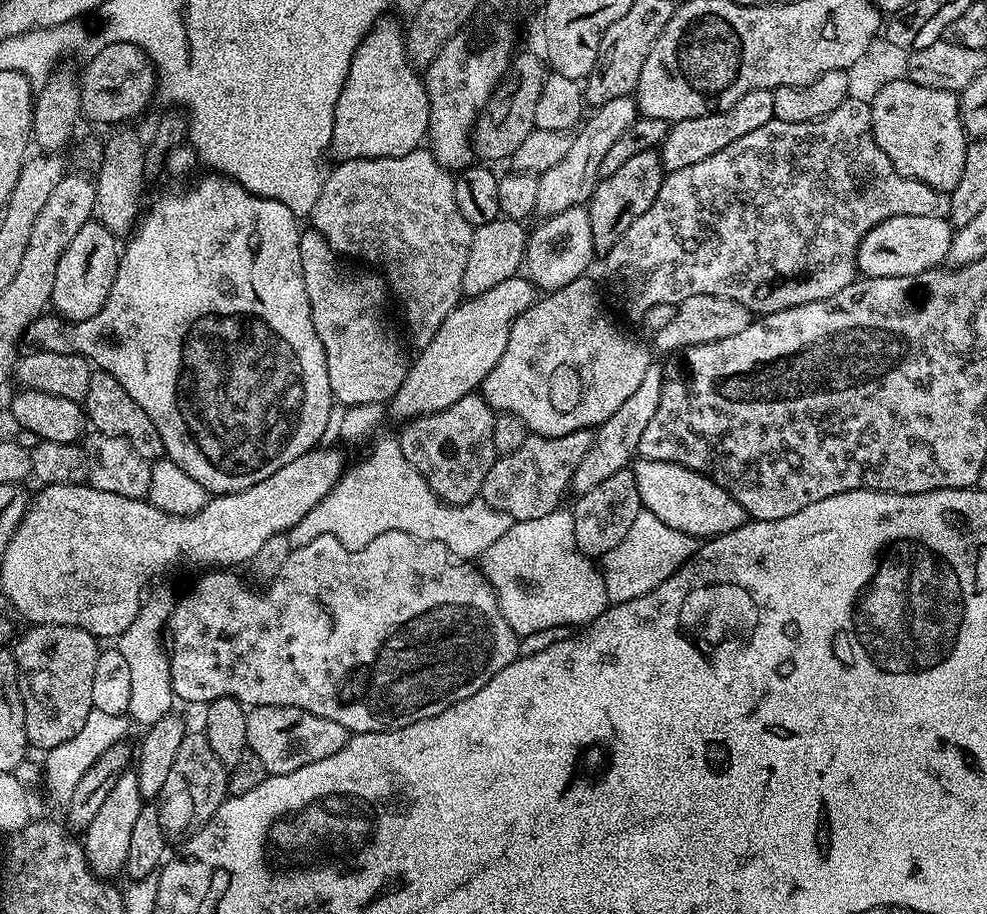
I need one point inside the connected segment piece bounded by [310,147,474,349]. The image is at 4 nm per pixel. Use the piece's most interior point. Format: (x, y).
(399, 214)

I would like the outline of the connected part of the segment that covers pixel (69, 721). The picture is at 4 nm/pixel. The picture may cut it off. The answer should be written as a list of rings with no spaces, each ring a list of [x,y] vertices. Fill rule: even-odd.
[[[34,624],[27,630],[14,644],[18,686],[29,745],[47,750],[70,742],[86,726],[86,718],[93,709],[90,686],[102,648],[96,645],[99,644],[97,637],[78,626]]]

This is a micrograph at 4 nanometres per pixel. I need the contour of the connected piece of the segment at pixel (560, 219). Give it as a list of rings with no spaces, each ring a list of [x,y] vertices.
[[[587,207],[562,210],[553,216],[543,217],[539,223],[536,229],[533,227],[529,231],[522,268],[527,279],[541,293],[547,294],[557,292],[562,286],[570,286],[570,282],[585,275],[592,264],[596,247],[594,234],[590,234],[590,214]]]

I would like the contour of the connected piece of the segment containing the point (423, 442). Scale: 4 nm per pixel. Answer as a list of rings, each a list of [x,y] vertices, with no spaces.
[[[483,395],[463,396],[446,410],[407,421],[398,433],[400,449],[406,454],[406,462],[426,478],[439,500],[445,504],[468,504],[479,497],[482,482],[486,482],[486,474],[490,474],[498,455],[494,446],[496,417]]]

